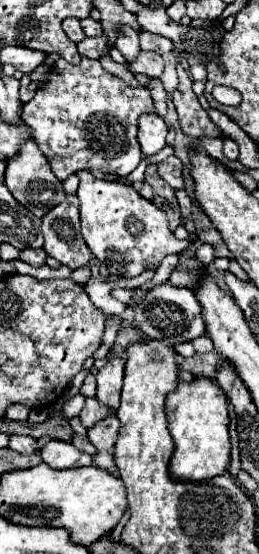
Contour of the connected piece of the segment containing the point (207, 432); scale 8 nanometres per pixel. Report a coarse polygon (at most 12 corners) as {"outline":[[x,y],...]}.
{"outline":[[207,377],[165,399],[175,481],[229,467],[227,397]]}

